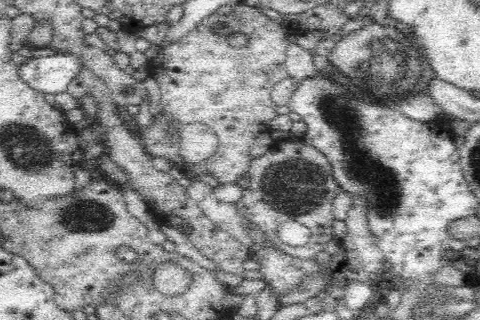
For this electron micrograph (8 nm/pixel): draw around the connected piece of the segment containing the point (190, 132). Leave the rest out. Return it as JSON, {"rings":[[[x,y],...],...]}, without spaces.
{"rings":[[[187,124],[181,132],[181,156],[188,163],[205,161],[217,148],[217,136],[203,124]]]}

